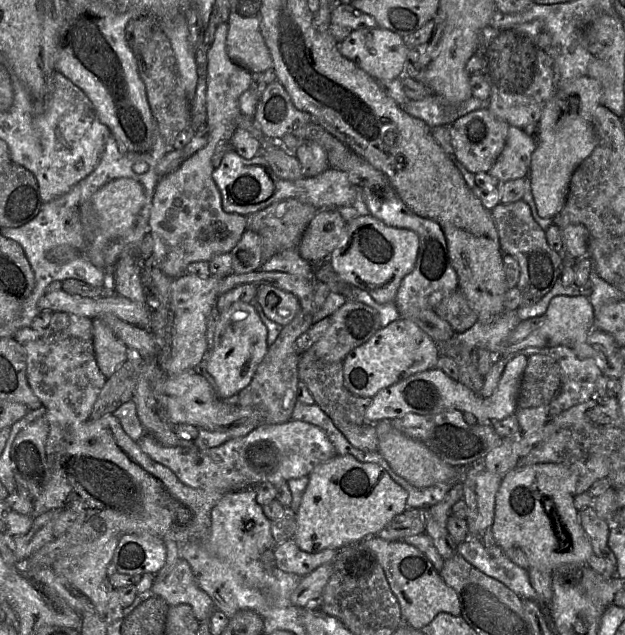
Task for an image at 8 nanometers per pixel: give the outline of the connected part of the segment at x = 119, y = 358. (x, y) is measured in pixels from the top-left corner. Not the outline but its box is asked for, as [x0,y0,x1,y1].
[92,319,130,378]

